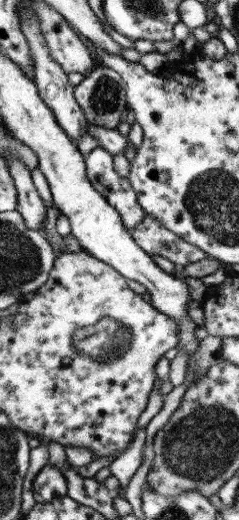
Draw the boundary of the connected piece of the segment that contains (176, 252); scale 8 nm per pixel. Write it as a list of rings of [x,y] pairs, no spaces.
[[[144,215],[142,221],[130,231],[136,244],[150,257],[155,254],[182,268],[209,257],[206,252],[164,228],[152,215]]]

